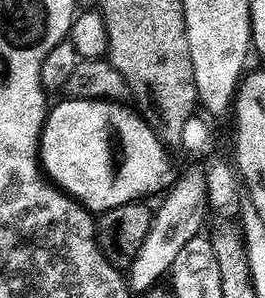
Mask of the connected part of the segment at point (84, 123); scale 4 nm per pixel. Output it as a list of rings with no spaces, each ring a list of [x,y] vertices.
[[[60,99],[55,107],[53,104],[47,110],[42,137],[38,141],[40,166],[59,191],[87,207],[91,213],[101,213],[116,209],[116,205],[149,199],[157,191],[165,192],[174,183],[176,175],[170,172],[171,152],[137,110],[129,111],[125,102],[107,99]]]

